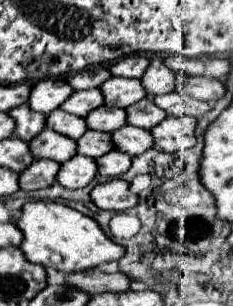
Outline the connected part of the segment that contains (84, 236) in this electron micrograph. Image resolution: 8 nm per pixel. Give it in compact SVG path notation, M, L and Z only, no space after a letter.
M32 201L26 203L22 209L22 217L16 223L18 229L24 233L24 241L20 245L22 253L28 261L38 263L42 267L56 267L64 269L66 273L94 269L100 263L120 261L124 257L124 247L114 243L104 235L100 225L76 209L70 209L62 203L46 203L46 201Z

